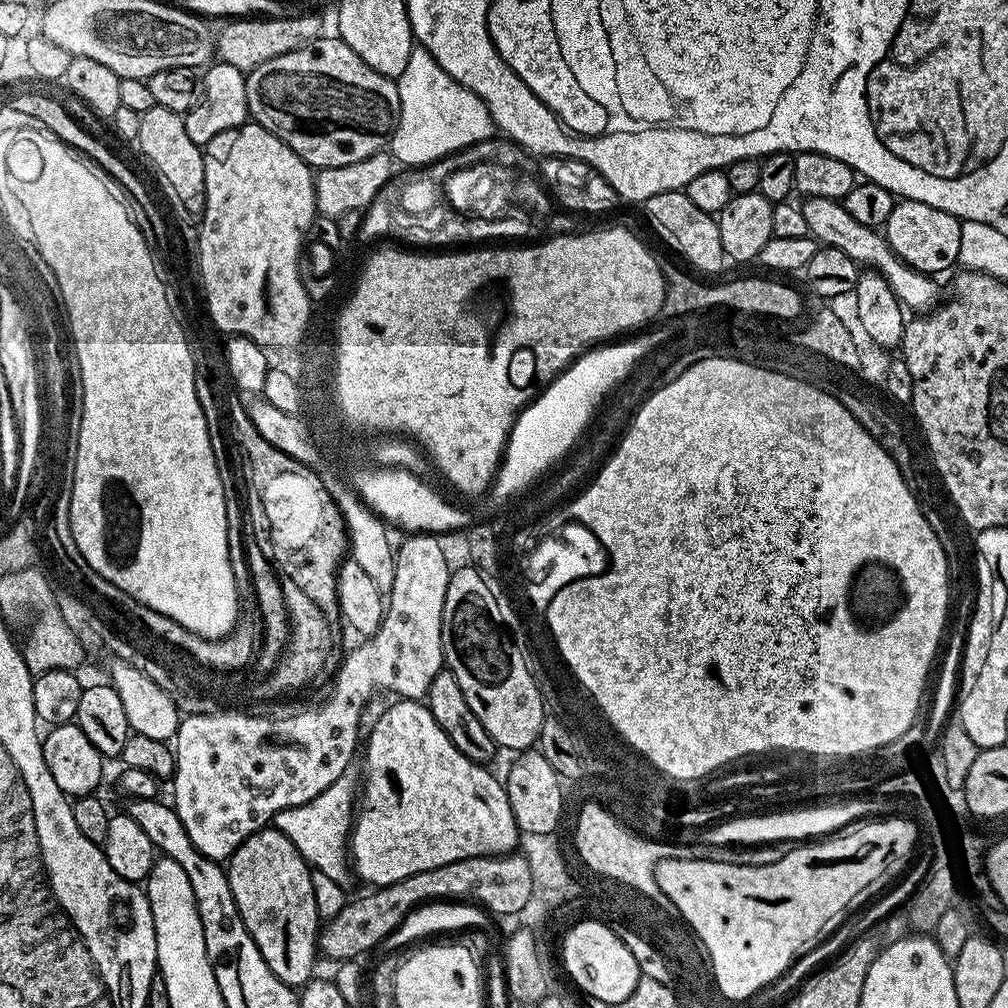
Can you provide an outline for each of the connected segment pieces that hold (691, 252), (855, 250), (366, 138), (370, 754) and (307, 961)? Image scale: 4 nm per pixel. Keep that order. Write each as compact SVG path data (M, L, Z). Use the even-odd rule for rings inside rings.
M683 190L654 194L654 198L643 201L642 208L649 226L656 231L657 238L666 247L673 248L685 260L683 263L689 269L700 274L723 270L726 257L722 250L722 238L718 235L716 216L706 210L698 210L698 206L690 202L690 198Z
M809 196L799 207L802 210L802 218L806 218L809 233L821 245L842 250L842 254L850 254L850 258L856 265L870 266L871 271L880 273L882 278L886 278L890 290L894 292L905 309L913 308L913 313L923 314L932 311L941 303L940 288L932 281L935 279L929 273L919 272L909 264L903 264L883 235L877 229L862 226L862 222L854 222L854 218L846 214L841 201Z
M321 38L290 54L270 58L270 62L262 62L262 66L253 68L246 76L249 117L286 142L286 146L290 146L290 150L301 156L313 170L350 166L350 162L362 162L362 158L385 151L396 128L396 119L400 117L395 79L366 66L344 40L328 39Z
M403 698L395 702L397 704L390 705L377 718L364 748L362 795L350 837L350 864L355 875L378 889L402 882L402 878L410 878L410 874L422 874L422 870L434 870L434 866L446 866L462 858L511 853L515 849L512 847L522 839L522 833L510 810L503 783L496 781L485 765L466 758L466 754L450 742L427 703Z
M274 826L261 828L238 846L238 850L227 861L226 871L234 902L238 906L238 914L250 938L254 938L262 958L266 958L266 966L270 966L270 970L283 984L307 984L313 979L318 963L318 937L322 921L314 898L313 869L302 858L302 854L298 854L294 842L290 842L290 838L286 838L286 834L282 834Z

